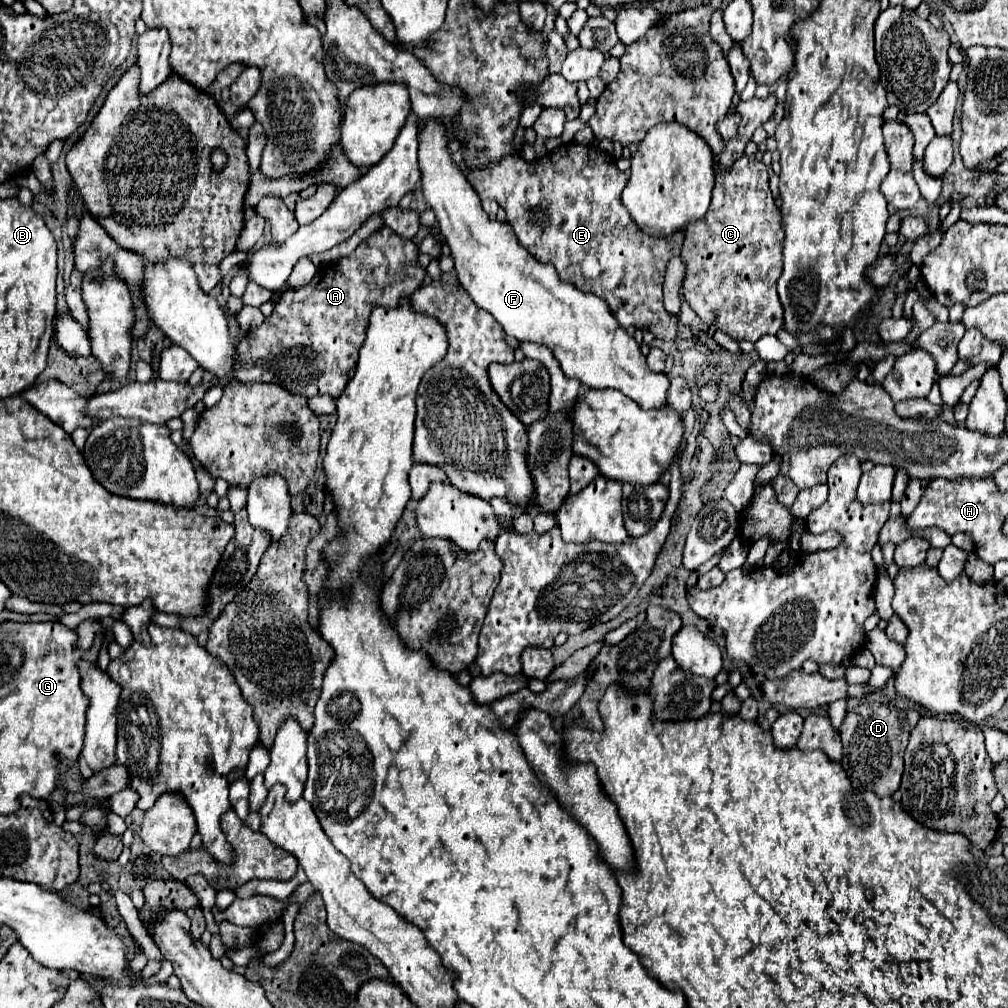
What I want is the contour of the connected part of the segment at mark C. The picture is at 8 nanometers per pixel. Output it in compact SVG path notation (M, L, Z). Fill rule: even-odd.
M743 156L739 158L739 162L733 164L727 174L717 178L717 184L713 188L713 202L705 218L691 222L685 228L685 242L681 250L681 258L687 266L683 280L685 300L691 304L691 308L703 322L719 326L719 330L727 332L733 340L777 334L783 328L783 308L775 288L783 268L781 248L781 214L769 190L767 166L763 162L757 162L755 158Z

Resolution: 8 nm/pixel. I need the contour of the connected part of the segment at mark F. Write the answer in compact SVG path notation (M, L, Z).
M429 120L419 136L421 188L437 216L441 236L451 248L459 282L473 302L487 310L503 326L507 336L519 342L547 346L559 360L567 378L575 378L597 390L621 390L637 404L647 404L647 408L663 406L669 378L647 368L639 344L617 324L607 302L559 280L551 264L537 262L519 246L509 224L489 220L477 192L453 164L447 144L445 128Z

